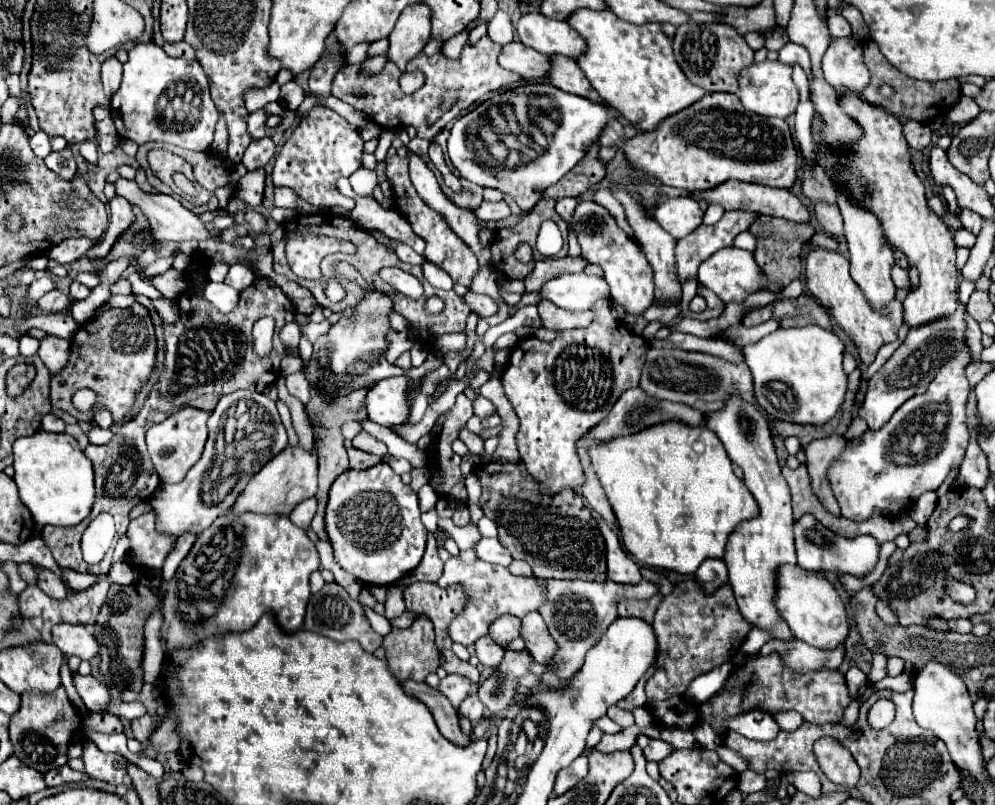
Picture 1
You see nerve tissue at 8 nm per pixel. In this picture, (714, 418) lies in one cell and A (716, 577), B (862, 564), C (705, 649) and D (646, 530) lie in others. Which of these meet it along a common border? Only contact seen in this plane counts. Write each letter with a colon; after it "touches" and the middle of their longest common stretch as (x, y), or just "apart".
A: touches (726, 568)
B: touches (793, 542)
C: touches (738, 605)
D: touches (744, 519)

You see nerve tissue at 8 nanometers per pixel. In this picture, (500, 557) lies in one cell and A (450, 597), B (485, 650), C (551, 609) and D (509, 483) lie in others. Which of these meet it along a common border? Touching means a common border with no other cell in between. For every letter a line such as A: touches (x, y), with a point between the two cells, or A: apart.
A: apart
B: apart
C: apart
D: touches (505, 548)

